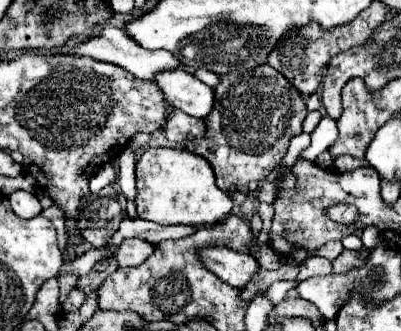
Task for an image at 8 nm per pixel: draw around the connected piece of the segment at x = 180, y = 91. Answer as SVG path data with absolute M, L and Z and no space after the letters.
M182 68L158 72L154 82L168 106L180 108L194 118L206 118L214 106L214 90Z

